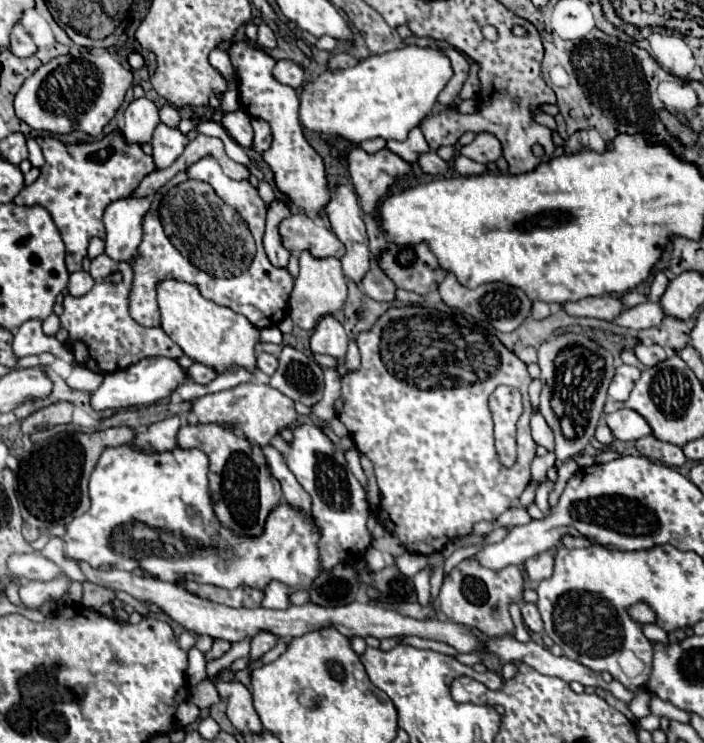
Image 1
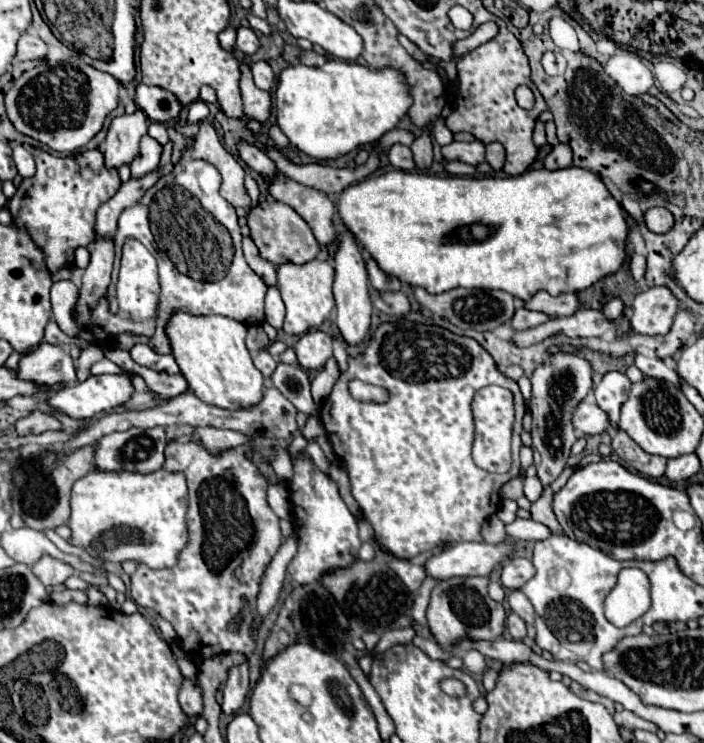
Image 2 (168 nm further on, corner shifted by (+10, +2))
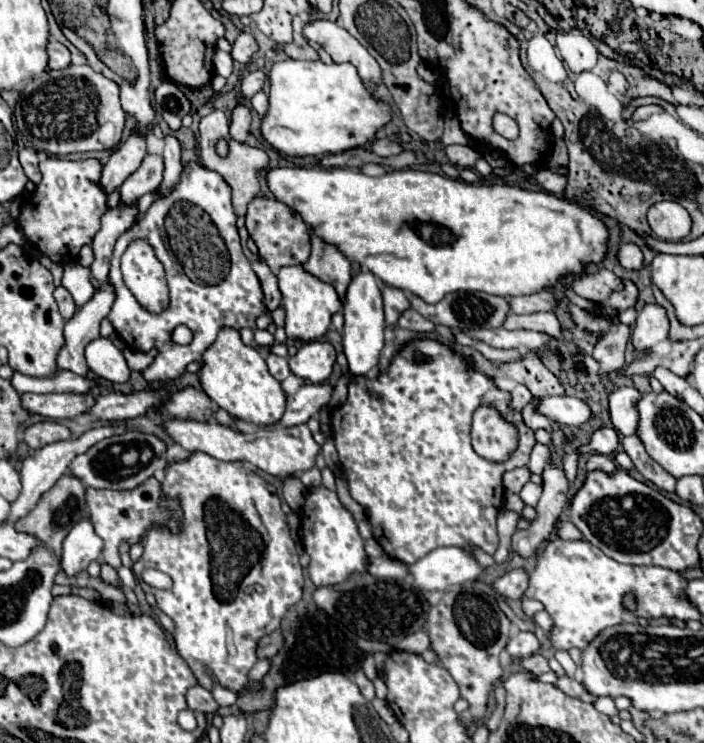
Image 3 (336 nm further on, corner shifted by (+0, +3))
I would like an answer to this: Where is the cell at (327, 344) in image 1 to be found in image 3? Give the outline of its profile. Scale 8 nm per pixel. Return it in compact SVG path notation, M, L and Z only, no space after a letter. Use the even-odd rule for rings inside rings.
M306 342L300 346L298 354L290 358L290 370L300 376L308 378L314 384L324 382L332 374L332 366L336 362L336 350L330 342Z

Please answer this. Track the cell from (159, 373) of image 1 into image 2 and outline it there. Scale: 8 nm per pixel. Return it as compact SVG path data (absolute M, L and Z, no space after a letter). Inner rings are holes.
M90 375L82 383L62 387L56 395L48 397L46 401L54 411L64 413L72 419L90 419L92 415L98 415L102 411L108 411L108 409L122 405L124 401L128 401L132 397L132 393L134 393L134 389L132 389L128 375Z

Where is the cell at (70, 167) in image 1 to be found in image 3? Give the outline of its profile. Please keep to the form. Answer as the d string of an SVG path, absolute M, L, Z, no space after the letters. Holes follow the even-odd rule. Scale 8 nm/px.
M48 156L40 162L42 182L34 190L32 202L24 204L18 216L26 240L56 264L74 264L84 244L90 244L100 226L100 216L108 210L108 194L100 186L102 164L96 158L82 162Z

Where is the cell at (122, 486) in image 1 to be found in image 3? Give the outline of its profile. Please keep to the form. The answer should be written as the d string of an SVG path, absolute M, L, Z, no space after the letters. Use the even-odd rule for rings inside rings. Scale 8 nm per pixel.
M152 476L144 484L132 488L132 490L96 490L88 488L86 490L86 502L88 502L88 520L94 526L94 532L104 540L104 552L102 558L118 568L120 558L118 558L118 546L122 542L132 544L142 544L148 530L154 528L166 528L172 534L182 534L184 530L184 520L182 520L182 508L176 498L168 498L162 492L162 484Z

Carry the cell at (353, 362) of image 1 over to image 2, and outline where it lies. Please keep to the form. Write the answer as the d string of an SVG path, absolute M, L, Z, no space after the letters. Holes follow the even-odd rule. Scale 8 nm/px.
M330 359L330 361L318 371L318 375L314 377L314 381L312 381L312 385L310 385L312 399L314 399L316 405L320 405L320 403L330 395L330 391L332 391L332 387L334 387L334 383L338 381L338 377L340 377L340 369L338 369L336 361Z

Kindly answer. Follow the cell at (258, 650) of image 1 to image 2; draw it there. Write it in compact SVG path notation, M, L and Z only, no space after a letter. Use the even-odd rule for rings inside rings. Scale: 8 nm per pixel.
M248 663L236 665L230 669L228 681L224 683L224 703L222 703L222 713L224 715L234 715L236 711L242 709L246 695L250 691L250 681L248 681Z

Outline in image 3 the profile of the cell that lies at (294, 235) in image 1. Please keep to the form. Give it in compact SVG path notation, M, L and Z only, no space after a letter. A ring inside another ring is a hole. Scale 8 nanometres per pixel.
M254 198L254 202L250 202L246 212L246 228L258 246L260 258L272 270L282 266L304 264L310 256L312 246L310 246L310 234L306 222L294 208L286 206L284 202L278 202L276 198Z

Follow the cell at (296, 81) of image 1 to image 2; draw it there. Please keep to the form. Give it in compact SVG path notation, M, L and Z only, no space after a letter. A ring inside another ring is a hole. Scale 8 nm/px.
M266 61L252 63L252 77L254 77L256 87L262 91L270 91L272 85L276 83L276 77L274 77L274 73Z

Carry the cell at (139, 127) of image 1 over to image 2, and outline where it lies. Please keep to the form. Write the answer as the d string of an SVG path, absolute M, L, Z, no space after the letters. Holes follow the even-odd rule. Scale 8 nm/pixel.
M140 109L134 115L122 115L112 119L106 141L100 147L106 167L118 169L132 163L132 159L138 155L140 139L146 135L146 131L148 123Z

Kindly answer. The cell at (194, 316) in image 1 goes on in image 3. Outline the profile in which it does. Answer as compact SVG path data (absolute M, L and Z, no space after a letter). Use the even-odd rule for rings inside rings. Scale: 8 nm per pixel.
M224 326L218 332L214 344L210 344L202 352L202 368L198 372L202 390L206 396L230 416L254 424L254 426L268 426L278 422L286 408L286 396L280 388L280 382L268 372L268 366L260 352L242 342L240 332L236 328Z

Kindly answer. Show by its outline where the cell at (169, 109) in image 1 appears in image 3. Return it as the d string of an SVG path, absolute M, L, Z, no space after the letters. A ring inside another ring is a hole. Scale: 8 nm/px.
M172 134L164 136L164 180L160 184L160 194L168 194L170 188L178 182L182 172L182 160L180 160L180 144Z

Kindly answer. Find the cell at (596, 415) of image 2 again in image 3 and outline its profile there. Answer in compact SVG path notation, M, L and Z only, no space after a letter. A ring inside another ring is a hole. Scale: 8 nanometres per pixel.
M576 396L542 398L538 412L546 414L550 420L556 420L564 426L582 426L592 418L590 406Z

